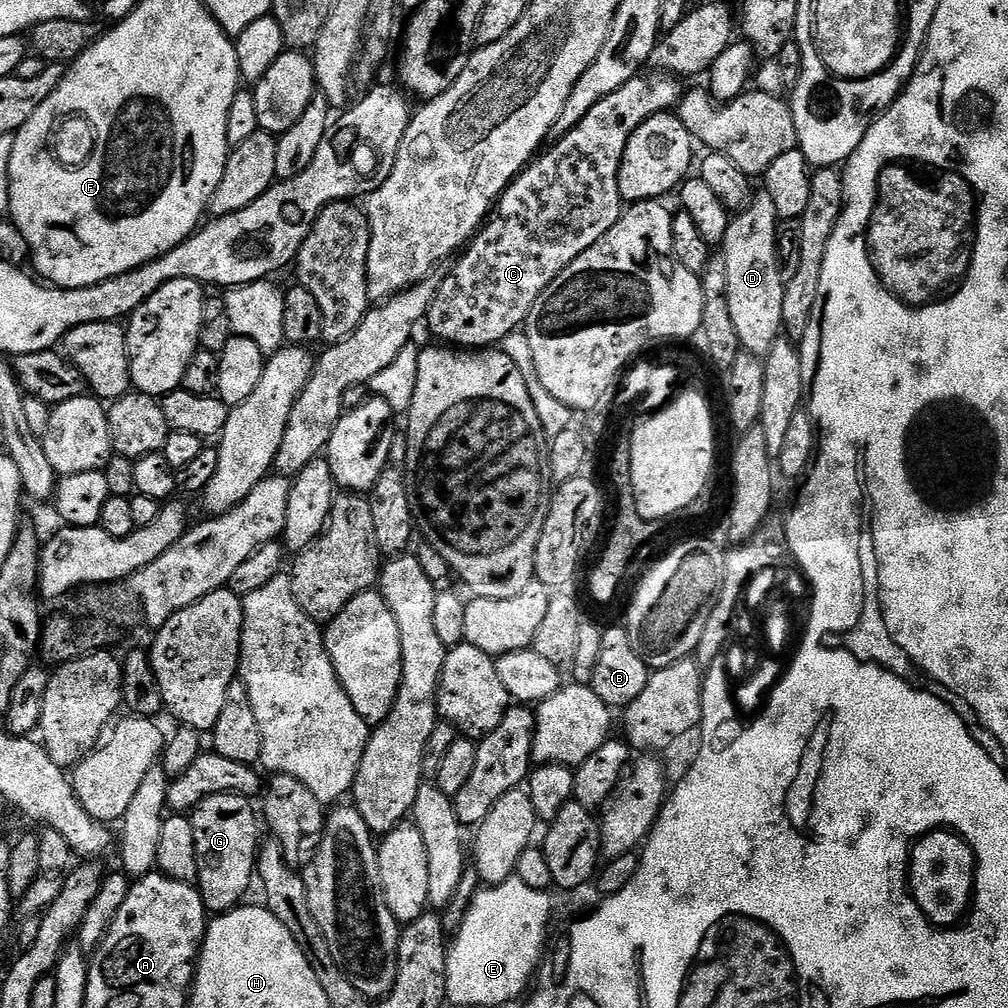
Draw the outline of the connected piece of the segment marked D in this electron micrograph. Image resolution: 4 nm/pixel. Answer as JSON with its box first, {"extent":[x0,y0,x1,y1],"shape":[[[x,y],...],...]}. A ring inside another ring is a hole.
{"extent":[722,190,784,358],"shape":[[[760,190],[751,197],[748,207],[729,223],[722,245],[722,255],[726,258],[730,319],[734,322],[734,330],[738,330],[741,349],[761,358],[770,354],[774,342],[781,339],[784,327],[784,283],[776,257],[777,231],[778,217],[774,202],[770,202],[768,192]]]}

